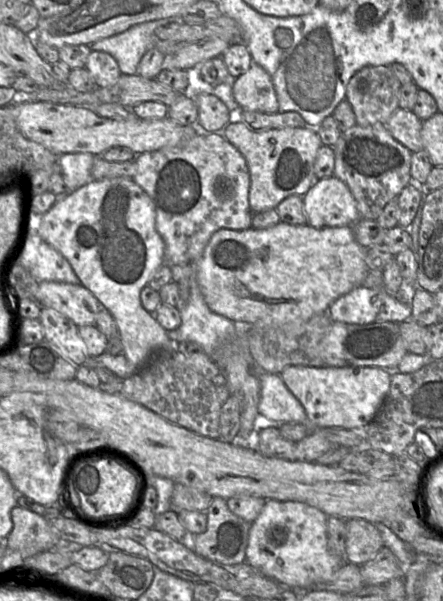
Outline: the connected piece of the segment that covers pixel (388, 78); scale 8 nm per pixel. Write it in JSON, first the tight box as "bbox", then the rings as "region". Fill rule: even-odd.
{"bbox":[345,65,401,127],"region":[[[388,65],[366,66],[349,80],[345,100],[350,104],[356,124],[367,127],[376,123],[386,125],[392,114],[399,108],[401,83]]]}

